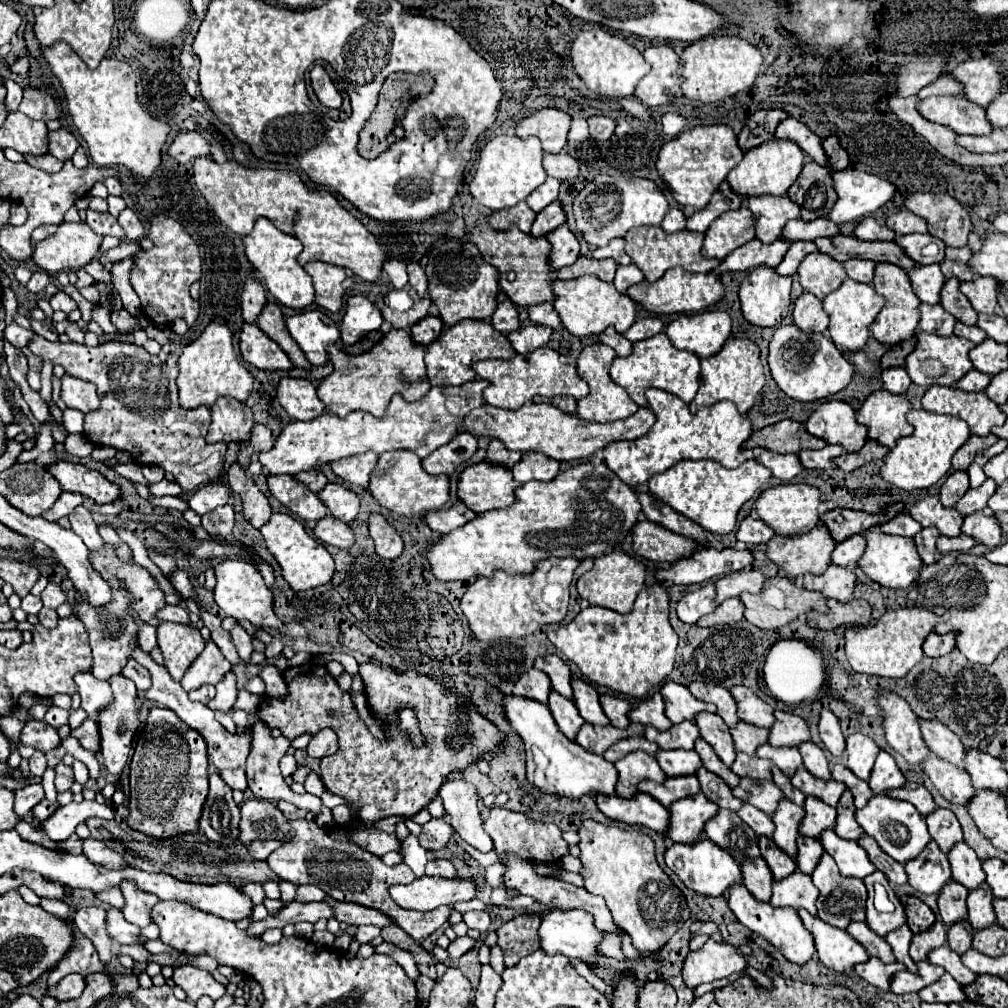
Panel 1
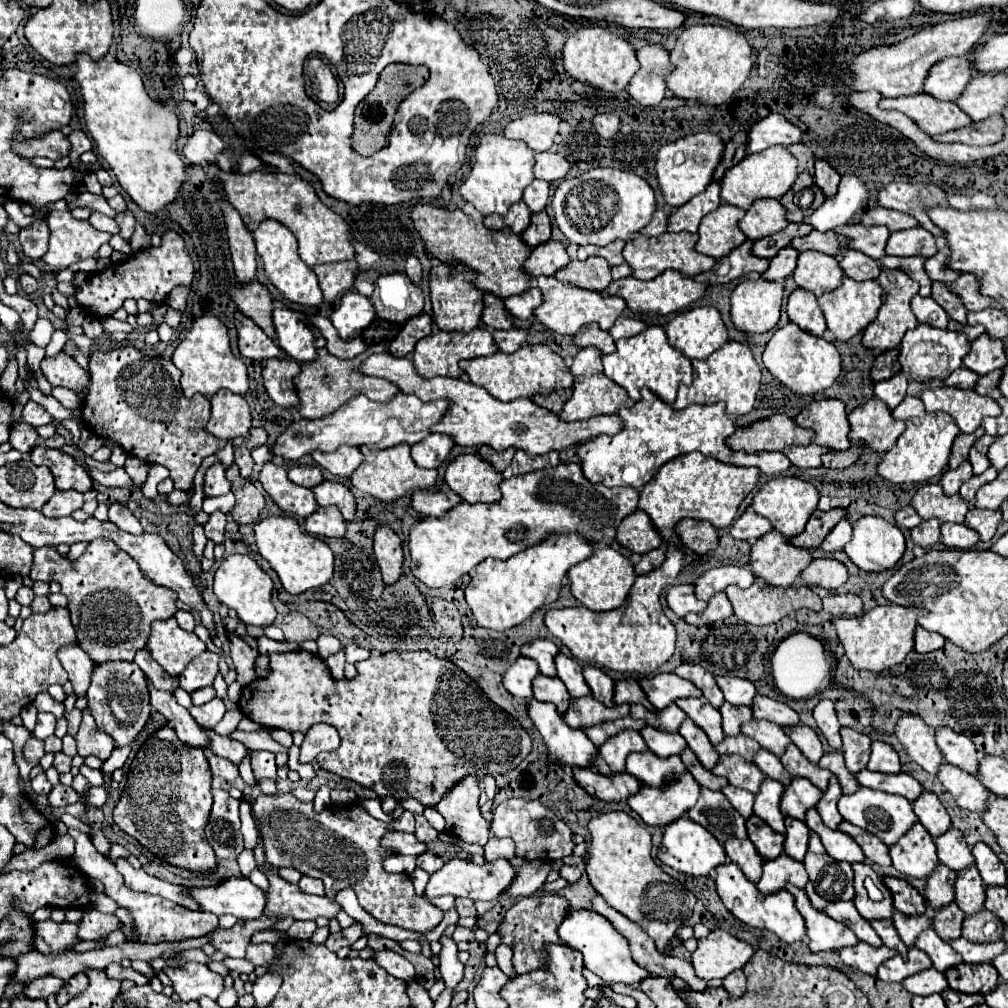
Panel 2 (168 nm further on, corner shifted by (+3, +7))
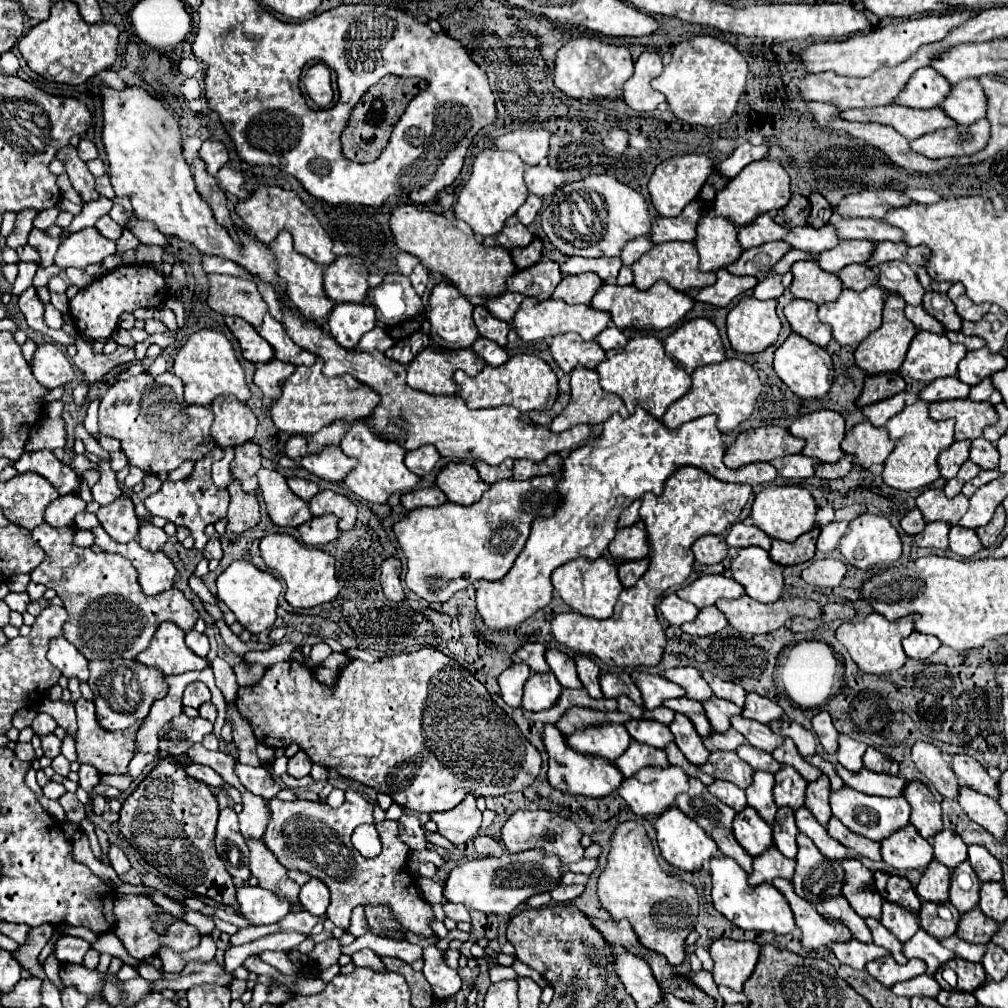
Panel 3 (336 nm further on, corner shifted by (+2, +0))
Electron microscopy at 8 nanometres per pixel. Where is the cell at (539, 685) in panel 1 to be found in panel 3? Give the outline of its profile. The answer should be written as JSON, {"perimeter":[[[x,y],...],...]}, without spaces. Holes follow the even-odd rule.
{"perimeter":[[[525,663],[511,665],[499,675],[499,689],[501,697],[509,707],[521,707],[521,697],[523,697],[523,685],[529,677],[531,669]]]}

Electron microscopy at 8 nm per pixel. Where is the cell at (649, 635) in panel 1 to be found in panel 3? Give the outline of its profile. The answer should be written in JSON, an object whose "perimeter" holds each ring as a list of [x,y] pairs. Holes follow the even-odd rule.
{"perimeter":[[[681,467],[677,469],[665,483],[665,491],[655,497],[655,495],[643,495],[641,499],[641,519],[647,527],[647,539],[651,545],[651,553],[649,553],[649,569],[643,573],[643,577],[629,589],[623,589],[619,595],[613,617],[609,619],[593,619],[593,617],[585,617],[579,613],[561,613],[553,619],[551,627],[553,627],[553,635],[555,639],[569,647],[571,651],[575,651],[577,655],[595,655],[597,659],[601,659],[603,663],[611,665],[611,667],[653,667],[661,661],[663,649],[665,649],[665,633],[657,621],[655,615],[655,605],[659,603],[659,599],[663,597],[663,593],[673,587],[673,585],[681,585],[691,569],[693,569],[693,551],[691,545],[711,533],[723,533],[729,525],[735,523],[735,519],[741,515],[741,509],[745,507],[745,503],[749,501],[751,495],[751,485],[733,485],[733,483],[723,483],[715,477],[711,477],[709,473],[705,473],[703,469],[697,467]]]}

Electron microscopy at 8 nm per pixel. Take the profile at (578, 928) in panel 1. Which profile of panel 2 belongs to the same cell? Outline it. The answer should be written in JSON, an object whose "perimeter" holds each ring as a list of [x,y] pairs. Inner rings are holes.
{"perimeter":[[[568,910],[566,918],[558,926],[558,936],[564,946],[580,950],[584,954],[584,966],[588,966],[590,972],[594,972],[608,984],[638,984],[650,976],[648,970],[644,970],[632,960],[626,938],[620,932],[616,932],[614,926],[594,910]]]}

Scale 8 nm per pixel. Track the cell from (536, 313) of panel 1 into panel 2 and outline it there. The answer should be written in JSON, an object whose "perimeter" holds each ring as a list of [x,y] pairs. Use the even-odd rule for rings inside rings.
{"perimeter":[[[532,284],[532,288],[528,292],[524,292],[522,296],[512,296],[512,298],[504,300],[508,312],[522,320],[534,318],[534,310],[536,310],[536,306],[540,306],[540,302],[542,302],[542,292],[536,284]]]}

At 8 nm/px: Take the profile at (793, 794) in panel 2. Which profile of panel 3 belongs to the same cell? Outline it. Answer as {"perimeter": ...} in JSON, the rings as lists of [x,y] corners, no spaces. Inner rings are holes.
{"perimeter":[[[783,765],[777,773],[775,773],[775,787],[773,787],[773,795],[775,795],[775,803],[777,807],[791,807],[797,809],[803,805],[805,801],[805,779],[789,765]]]}

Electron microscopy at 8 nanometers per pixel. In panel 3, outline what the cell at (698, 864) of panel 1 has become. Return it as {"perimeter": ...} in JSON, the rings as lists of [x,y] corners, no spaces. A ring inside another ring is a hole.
{"perimeter":[[[677,807],[673,809],[665,809],[665,813],[661,813],[661,817],[653,817],[651,819],[655,831],[657,831],[657,843],[661,849],[661,855],[665,857],[667,863],[685,869],[685,871],[695,871],[705,867],[715,855],[719,855],[719,849],[715,845],[715,841],[691,819],[685,817]]]}

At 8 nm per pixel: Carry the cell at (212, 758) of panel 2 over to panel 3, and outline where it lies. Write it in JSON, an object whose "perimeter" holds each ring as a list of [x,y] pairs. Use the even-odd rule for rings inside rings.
{"perimeter":[[[189,763],[185,767],[185,773],[187,773],[187,777],[193,777],[193,779],[197,779],[197,781],[209,785],[209,787],[221,787],[223,785],[223,779],[211,767],[207,767],[207,765]]]}

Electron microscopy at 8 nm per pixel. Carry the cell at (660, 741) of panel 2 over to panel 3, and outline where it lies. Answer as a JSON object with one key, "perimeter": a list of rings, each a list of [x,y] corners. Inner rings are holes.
{"perimeter":[[[631,719],[625,723],[625,727],[635,741],[647,743],[647,745],[657,747],[657,749],[663,749],[667,743],[673,741],[669,727],[665,727],[653,719]]]}

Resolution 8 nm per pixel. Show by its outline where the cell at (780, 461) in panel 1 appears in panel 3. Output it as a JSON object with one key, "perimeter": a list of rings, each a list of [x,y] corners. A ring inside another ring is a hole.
{"perimeter":[[[641,407],[627,419],[613,413],[605,421],[599,437],[593,441],[589,439],[585,445],[571,451],[571,455],[563,461],[561,481],[557,483],[561,505],[553,517],[539,517],[533,521],[531,535],[511,571],[499,581],[479,581],[477,607],[485,625],[491,629],[515,627],[549,605],[553,597],[551,573],[559,565],[565,565],[577,557],[601,557],[615,537],[617,521],[623,509],[645,493],[661,495],[667,477],[675,469],[691,465],[707,471],[715,479],[747,485],[769,483],[777,477],[771,463],[751,463],[739,469],[727,469],[721,461],[723,451],[725,447],[713,415],[699,417],[683,423],[675,431],[669,431],[659,419],[651,417]]]}

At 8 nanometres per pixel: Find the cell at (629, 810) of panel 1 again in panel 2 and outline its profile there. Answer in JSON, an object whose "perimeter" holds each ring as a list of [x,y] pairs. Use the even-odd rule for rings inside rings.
{"perimeter":[[[574,770],[574,778],[590,796],[602,802],[624,802],[630,794],[638,794],[642,788],[642,782],[626,772],[604,776],[592,770]]]}

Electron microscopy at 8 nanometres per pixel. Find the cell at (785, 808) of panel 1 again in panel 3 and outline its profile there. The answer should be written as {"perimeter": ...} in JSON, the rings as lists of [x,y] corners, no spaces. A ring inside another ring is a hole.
{"perimeter":[[[755,771],[753,773],[753,783],[745,789],[747,805],[757,809],[757,813],[769,825],[775,821],[775,813],[777,813],[777,805],[773,801],[773,785],[775,785],[775,779],[773,779],[771,773]]]}

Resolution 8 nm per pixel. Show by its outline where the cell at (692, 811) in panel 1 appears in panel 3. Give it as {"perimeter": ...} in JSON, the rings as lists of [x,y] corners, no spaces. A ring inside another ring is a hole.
{"perimeter":[[[669,765],[669,769],[641,769],[637,777],[623,781],[619,795],[639,817],[653,817],[673,805],[675,795],[689,789],[689,777]]]}

